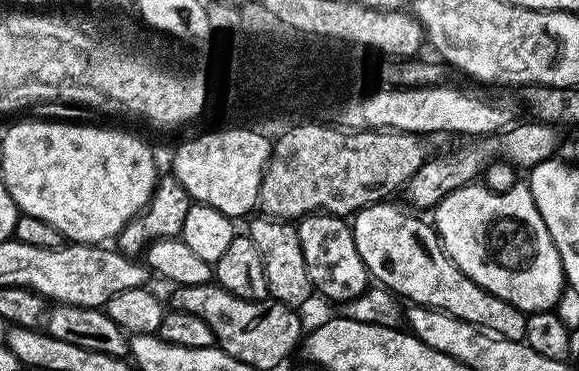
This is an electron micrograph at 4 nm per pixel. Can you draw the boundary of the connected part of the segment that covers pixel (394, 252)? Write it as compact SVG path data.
M391 200L373 202L370 206L365 206L358 211L350 223L355 247L357 252L361 252L361 260L367 266L368 275L380 287L386 287L400 299L406 300L405 298L408 298L406 300L408 303L428 306L434 310L443 310L446 314L452 314L481 330L486 330L488 334L496 338L522 342L525 336L527 314L518 310L513 304L493 296L488 290L478 286L472 278L465 276L465 272L461 272L461 268L457 268L454 260L444 252L439 235L435 233L434 225L430 221L422 222L419 219L422 217L418 213L406 214L401 207L394 206L393 203L394 201Z

